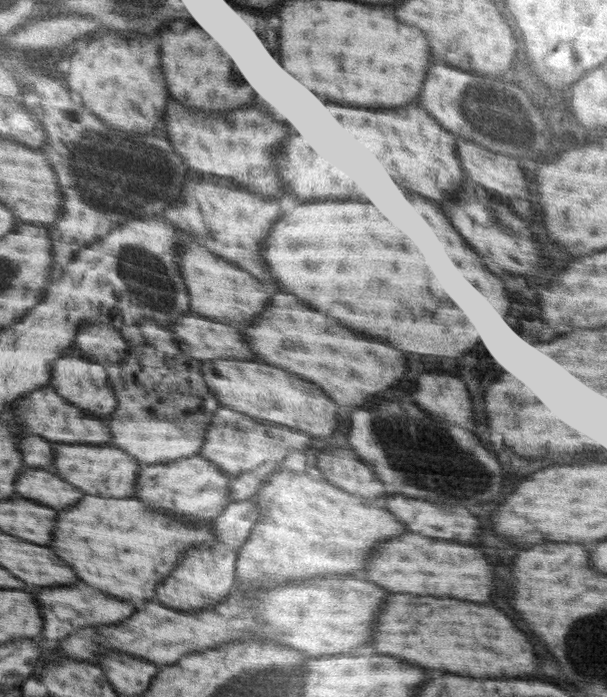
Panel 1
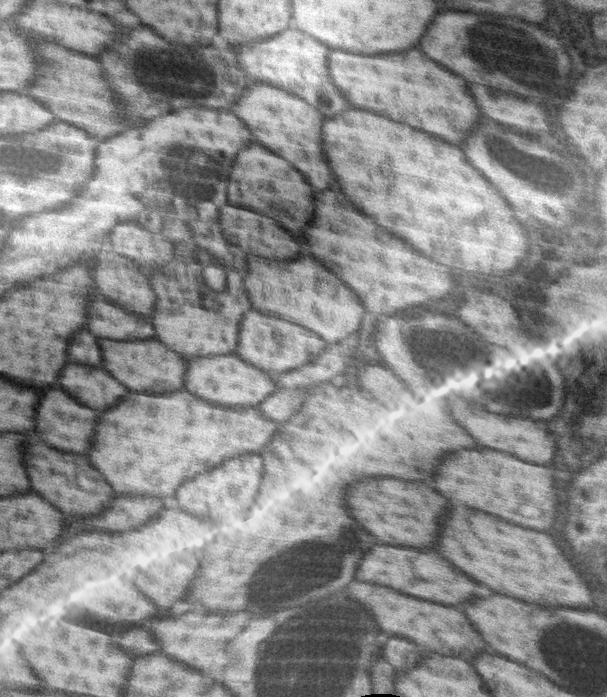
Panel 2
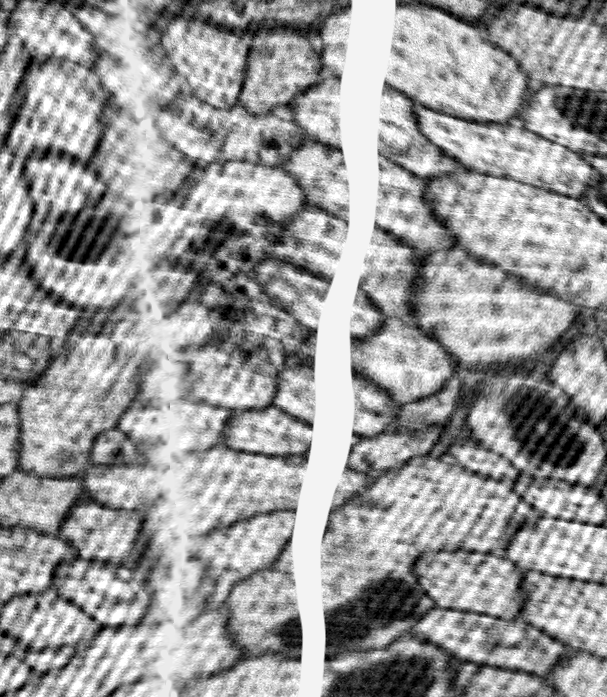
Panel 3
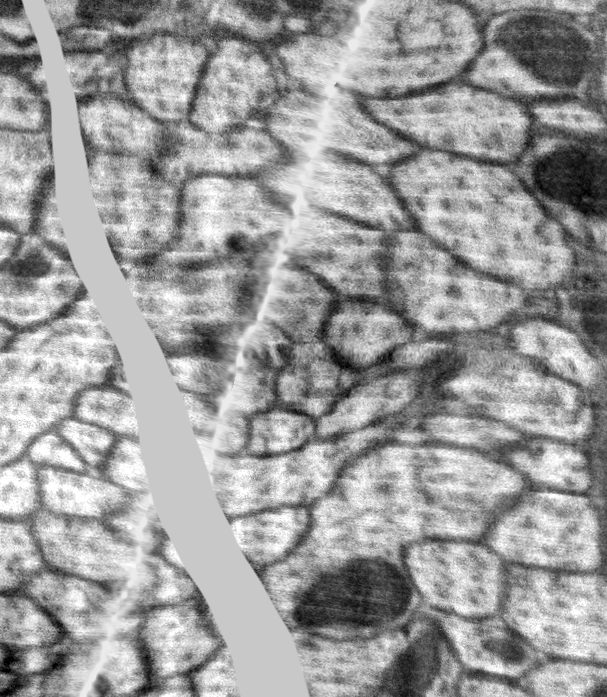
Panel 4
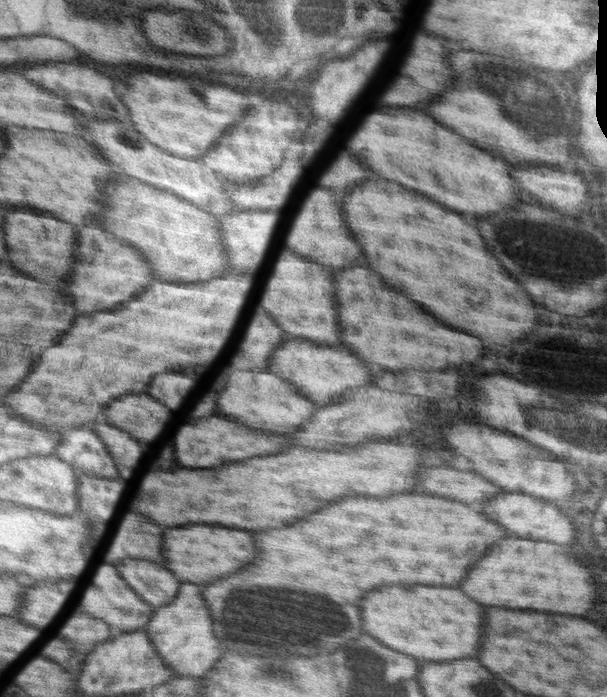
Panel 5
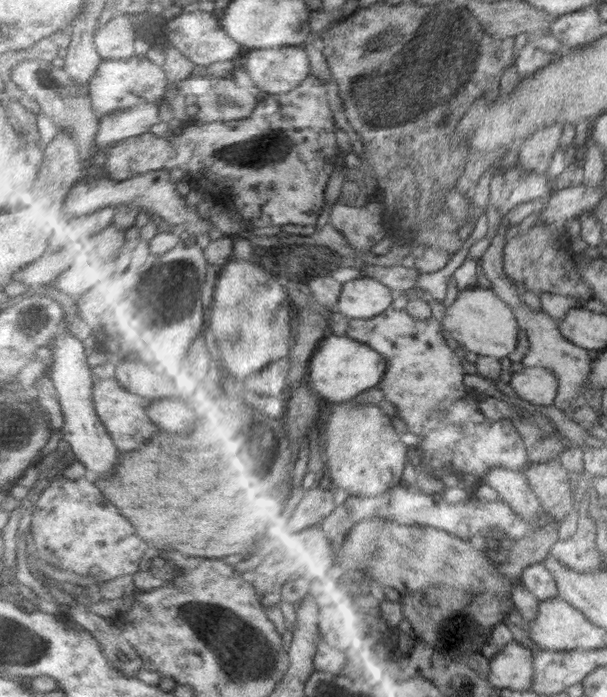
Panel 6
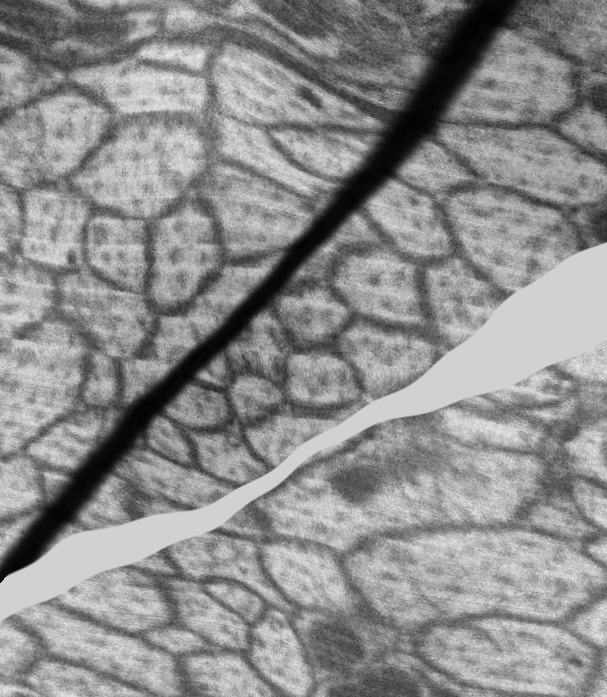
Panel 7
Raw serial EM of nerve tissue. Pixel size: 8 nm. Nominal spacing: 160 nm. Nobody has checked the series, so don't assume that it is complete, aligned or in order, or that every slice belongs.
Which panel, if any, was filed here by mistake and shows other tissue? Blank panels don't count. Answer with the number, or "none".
6

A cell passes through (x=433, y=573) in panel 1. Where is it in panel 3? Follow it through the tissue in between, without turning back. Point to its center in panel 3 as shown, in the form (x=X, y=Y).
(x=568, y=548)

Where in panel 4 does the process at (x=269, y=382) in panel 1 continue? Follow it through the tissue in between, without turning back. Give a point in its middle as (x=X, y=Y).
(x=366, y=336)

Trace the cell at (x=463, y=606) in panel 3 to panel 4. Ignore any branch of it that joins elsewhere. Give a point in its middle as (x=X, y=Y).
(x=464, y=579)

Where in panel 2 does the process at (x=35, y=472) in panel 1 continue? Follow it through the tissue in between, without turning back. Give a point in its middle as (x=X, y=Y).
(x=95, y=387)

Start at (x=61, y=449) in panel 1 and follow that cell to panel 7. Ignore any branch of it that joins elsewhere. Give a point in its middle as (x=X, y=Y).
(x=230, y=456)

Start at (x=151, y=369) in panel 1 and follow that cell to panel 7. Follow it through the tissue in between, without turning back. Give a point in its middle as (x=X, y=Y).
(x=251, y=398)

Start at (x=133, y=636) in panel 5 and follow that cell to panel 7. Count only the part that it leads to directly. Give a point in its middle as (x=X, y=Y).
(x=230, y=677)

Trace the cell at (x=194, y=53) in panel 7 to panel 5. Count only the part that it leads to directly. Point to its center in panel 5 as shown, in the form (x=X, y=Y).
(x=94, y=95)

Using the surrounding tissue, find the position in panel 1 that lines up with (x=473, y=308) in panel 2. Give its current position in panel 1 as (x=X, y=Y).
(x=452, y=397)

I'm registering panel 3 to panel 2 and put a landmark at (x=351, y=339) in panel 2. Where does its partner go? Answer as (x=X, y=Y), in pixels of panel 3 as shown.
(x=416, y=403)

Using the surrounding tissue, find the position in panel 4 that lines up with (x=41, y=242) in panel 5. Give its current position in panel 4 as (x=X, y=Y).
(x=3, y=257)

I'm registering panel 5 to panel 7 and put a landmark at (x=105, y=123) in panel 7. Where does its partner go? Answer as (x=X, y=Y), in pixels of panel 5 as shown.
(x=38, y=135)

